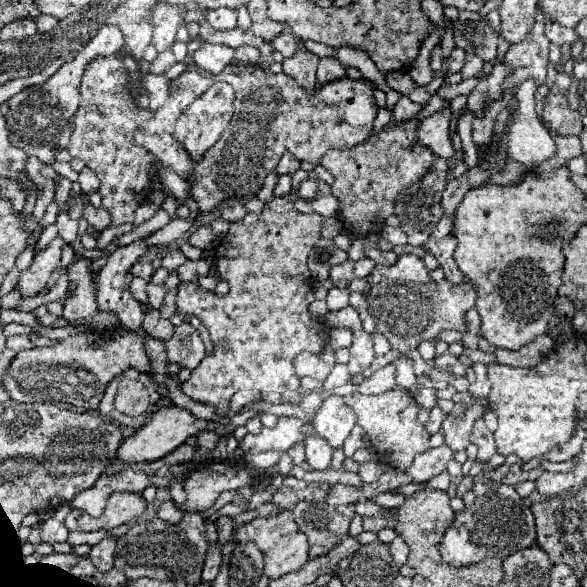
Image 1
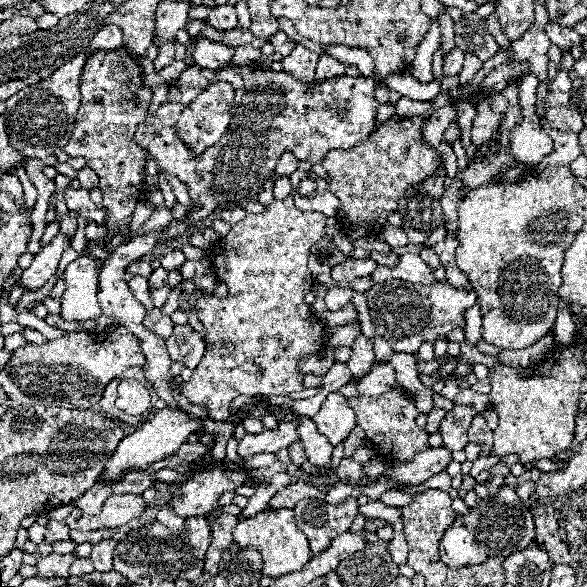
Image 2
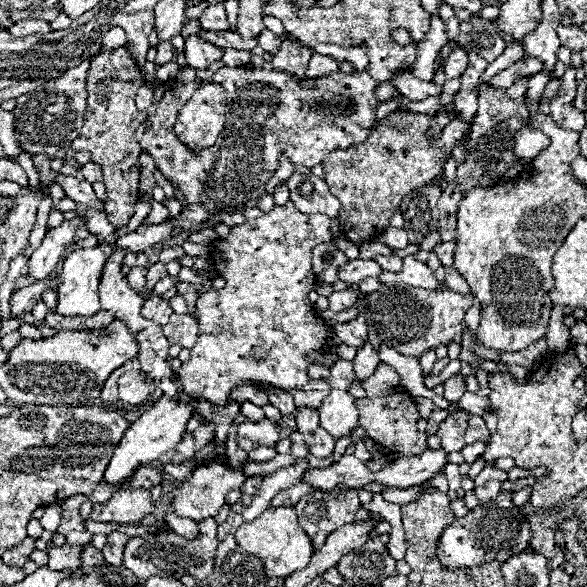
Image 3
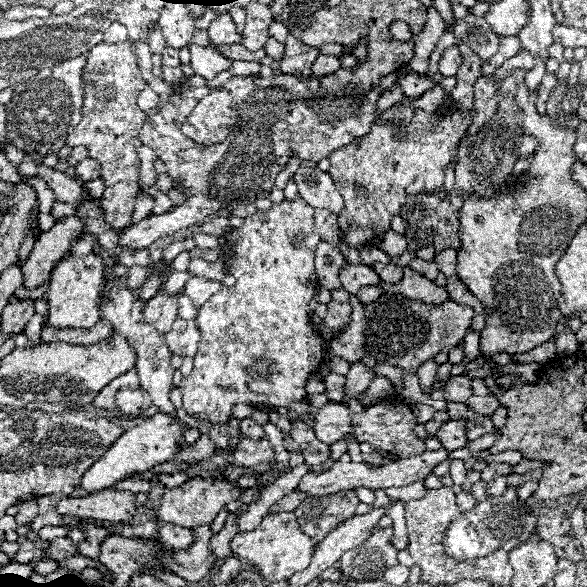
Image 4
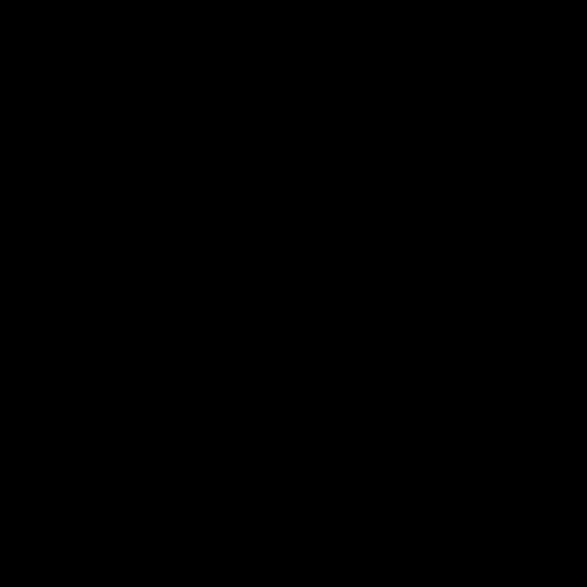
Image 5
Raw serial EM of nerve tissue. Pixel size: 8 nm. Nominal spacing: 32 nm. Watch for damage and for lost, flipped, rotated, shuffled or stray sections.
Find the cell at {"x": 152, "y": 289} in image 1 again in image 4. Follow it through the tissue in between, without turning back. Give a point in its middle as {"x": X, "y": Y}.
{"x": 175, "y": 282}

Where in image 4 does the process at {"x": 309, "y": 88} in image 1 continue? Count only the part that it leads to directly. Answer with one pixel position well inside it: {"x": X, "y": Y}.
{"x": 299, "y": 60}

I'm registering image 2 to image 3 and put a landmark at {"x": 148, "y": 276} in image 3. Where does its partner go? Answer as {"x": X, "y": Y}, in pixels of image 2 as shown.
{"x": 149, "y": 284}

